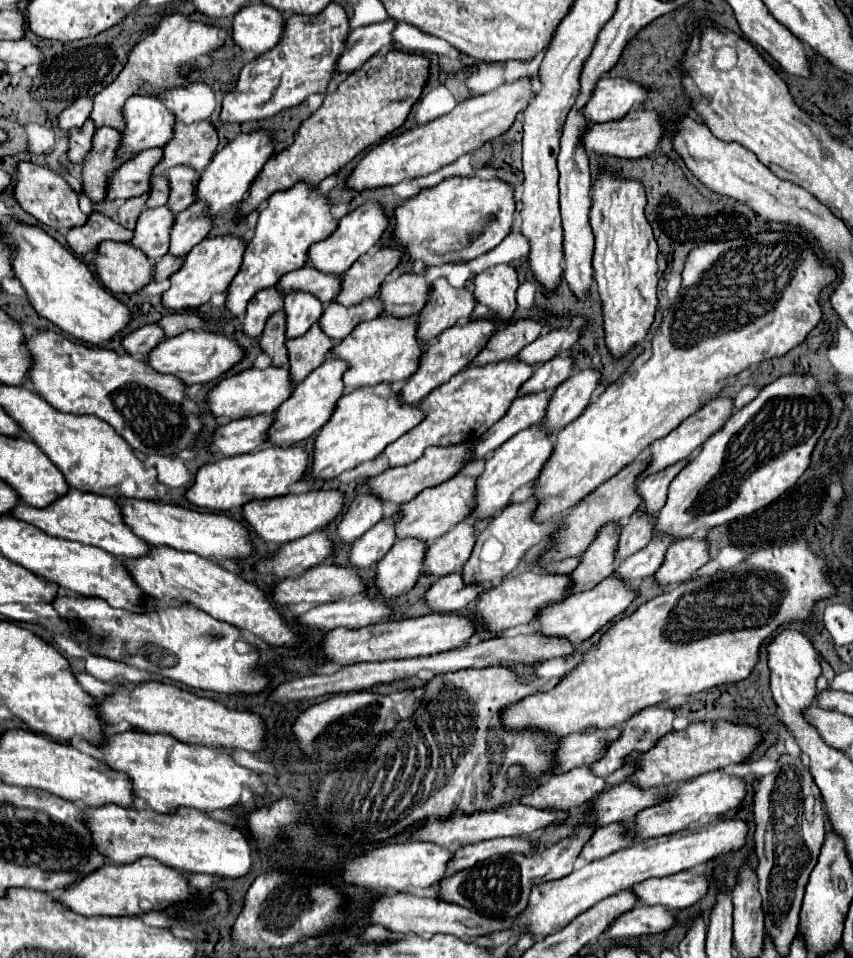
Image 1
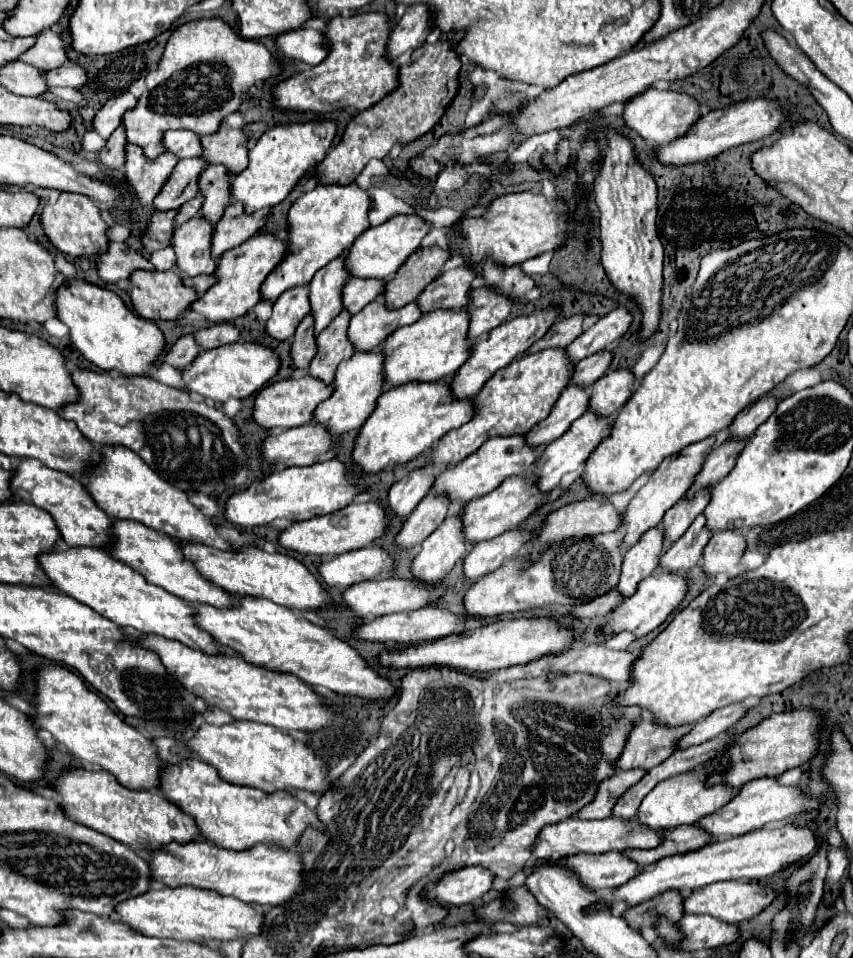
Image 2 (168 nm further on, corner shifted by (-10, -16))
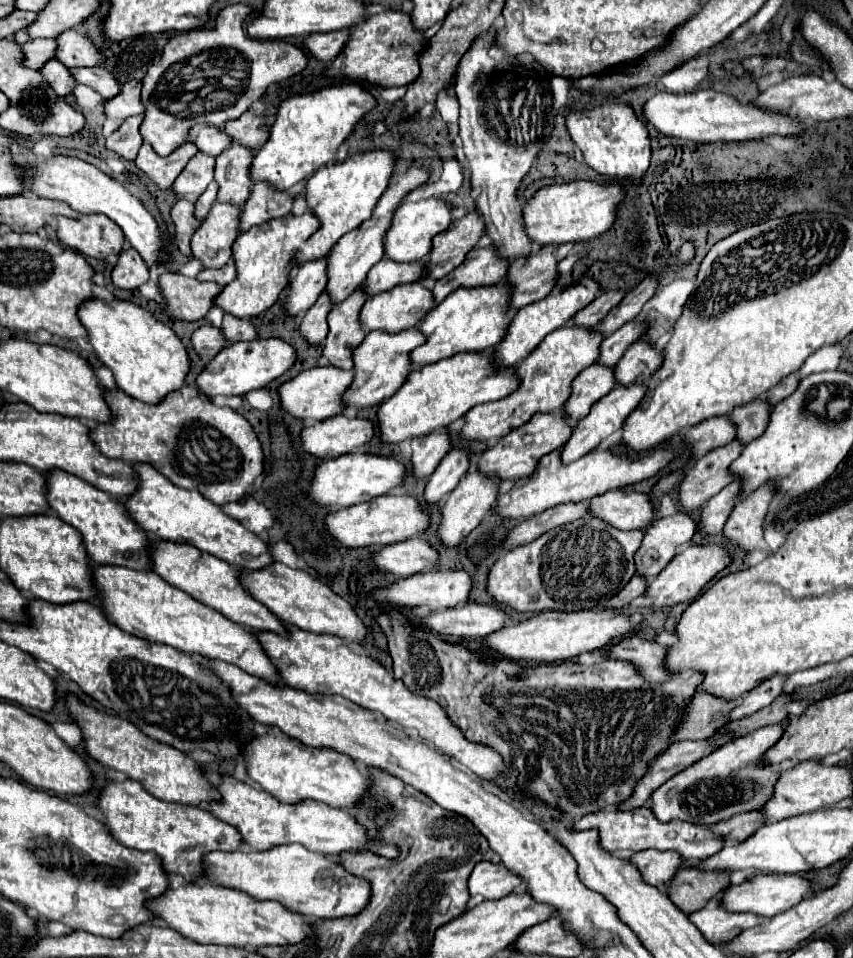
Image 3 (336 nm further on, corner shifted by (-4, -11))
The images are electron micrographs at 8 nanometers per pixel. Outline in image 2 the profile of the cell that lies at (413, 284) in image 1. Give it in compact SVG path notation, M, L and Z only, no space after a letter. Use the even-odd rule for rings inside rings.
M460 266L440 274L424 292L416 298L422 314L434 310L462 310L468 304L470 284L476 272L470 266Z

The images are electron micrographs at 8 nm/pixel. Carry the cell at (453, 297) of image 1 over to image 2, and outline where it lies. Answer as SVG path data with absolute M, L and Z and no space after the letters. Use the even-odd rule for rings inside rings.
M486 286L474 288L470 292L470 302L464 308L466 314L470 316L470 330L468 330L468 340L470 344L484 334L488 334L492 328L500 326L506 316L512 312L512 300L488 290Z

